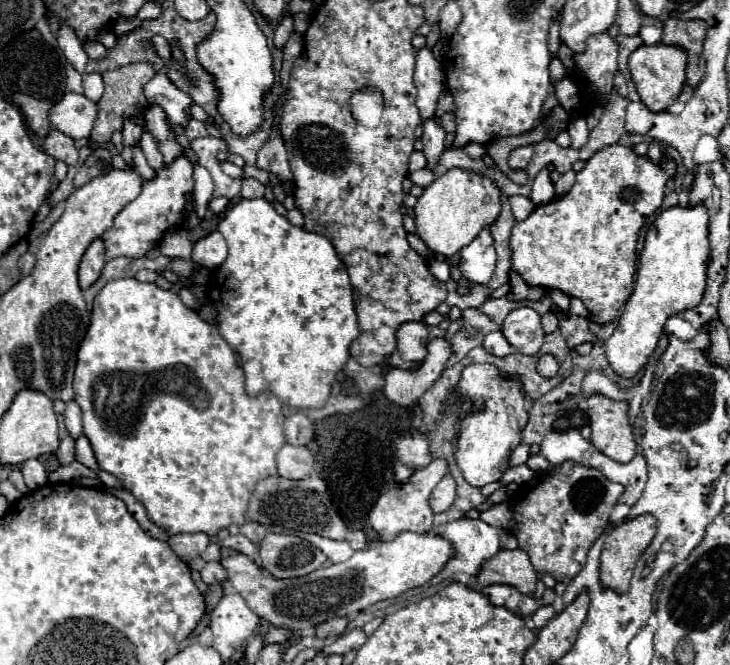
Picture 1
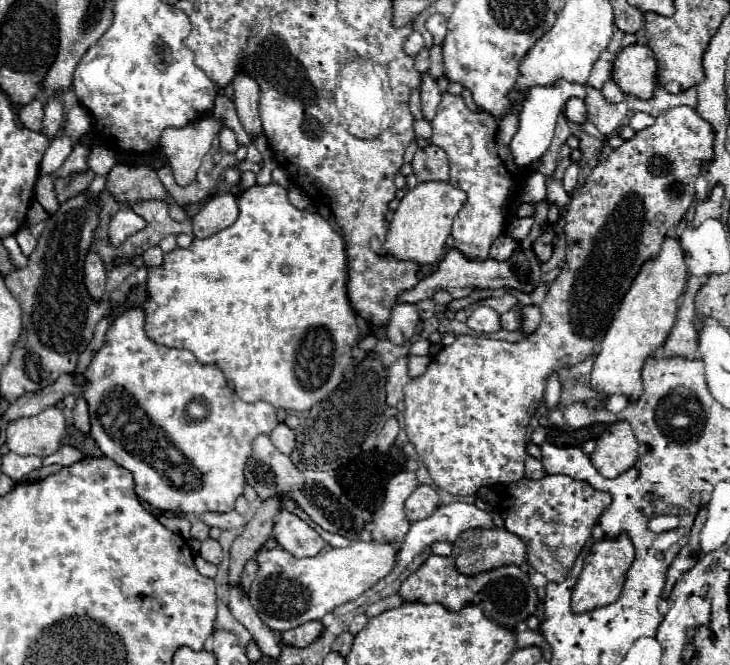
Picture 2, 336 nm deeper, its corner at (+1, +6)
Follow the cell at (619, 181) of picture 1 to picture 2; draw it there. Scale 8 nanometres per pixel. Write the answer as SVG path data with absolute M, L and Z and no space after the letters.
M689 106L663 112L653 126L637 132L635 138L625 140L609 158L599 162L585 184L575 190L565 216L567 260L541 304L541 326L517 344L481 336L457 336L451 346L441 348L439 354L433 356L423 376L409 380L405 386L405 430L439 488L455 496L469 496L485 486L509 484L523 478L527 424L531 422L535 408L543 402L547 378L563 366L583 362L599 348L641 264L659 254L667 230L675 226L691 206L695 178L701 172L699 164L711 158L711 124L699 118Z

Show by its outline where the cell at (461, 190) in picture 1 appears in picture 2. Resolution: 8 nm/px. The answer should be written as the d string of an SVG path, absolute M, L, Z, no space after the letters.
M421 182L401 198L401 204L391 218L391 228L381 248L377 238L371 242L371 248L375 252L389 252L399 260L413 260L419 264L437 262L443 256L445 242L451 236L451 224L465 200L467 194L461 188L451 186L449 182Z

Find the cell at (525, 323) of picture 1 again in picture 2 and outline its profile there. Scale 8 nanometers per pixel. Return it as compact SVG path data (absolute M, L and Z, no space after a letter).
M517 304L515 308L511 308L511 312L505 312L501 316L501 326L505 330L521 330L521 322L523 322L523 314L521 314L521 304Z

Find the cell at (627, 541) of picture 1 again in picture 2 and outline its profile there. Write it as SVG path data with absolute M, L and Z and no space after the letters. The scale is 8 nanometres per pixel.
M625 532L619 534L617 538L603 538L599 542L595 542L591 546L589 554L585 556L581 576L573 588L573 604L571 604L573 610L575 612L587 612L587 610L615 602L621 594L625 574L627 574L629 566L633 564L633 558L635 558L635 548L631 544L631 538Z

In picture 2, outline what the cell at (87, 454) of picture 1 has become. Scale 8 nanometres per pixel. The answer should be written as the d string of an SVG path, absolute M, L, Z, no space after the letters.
M77 398L77 404L73 408L73 418L75 418L75 428L83 434L89 434L89 414L87 414L87 402L85 398Z

